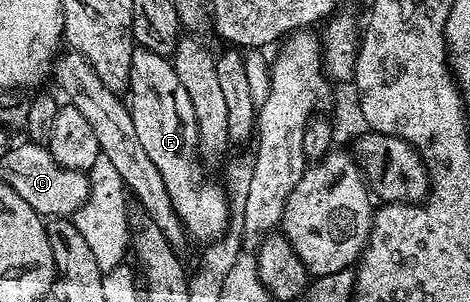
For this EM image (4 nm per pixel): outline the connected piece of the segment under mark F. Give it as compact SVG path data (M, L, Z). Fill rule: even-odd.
M137 46L132 52L132 64L130 65L130 110L134 121L134 130L138 133L138 141L142 149L146 149L150 161L154 161L158 173L162 173L162 181L166 181L166 189L172 195L172 202L180 216L184 220L187 230L196 239L203 241L217 240L229 228L229 198L225 188L212 187L209 191L200 191L200 182L204 179L204 171L200 163L192 159L198 152L200 135L196 131L196 118L194 117L194 105L190 105L190 97L186 89L182 89L182 81L178 81L178 73L175 66L165 56L154 53L150 49Z

